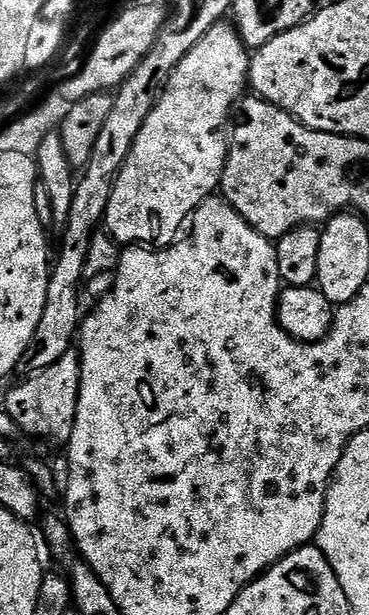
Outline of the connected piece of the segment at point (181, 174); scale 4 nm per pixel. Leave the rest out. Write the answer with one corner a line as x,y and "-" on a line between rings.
223,19
206,32
204,39
200,39
200,43
196,43
196,47
192,47
192,51
188,51
180,63
176,63
176,71
172,71
158,102
154,104
154,110
148,119
144,119
144,127
140,127
140,135
136,135
136,143
132,143
132,151
114,180
104,229
119,246
173,245
179,240
184,226
193,218
200,203
215,196
222,183
222,172
226,169
228,126
232,121
232,110
248,89
250,59
251,54
240,39
237,28
229,20

